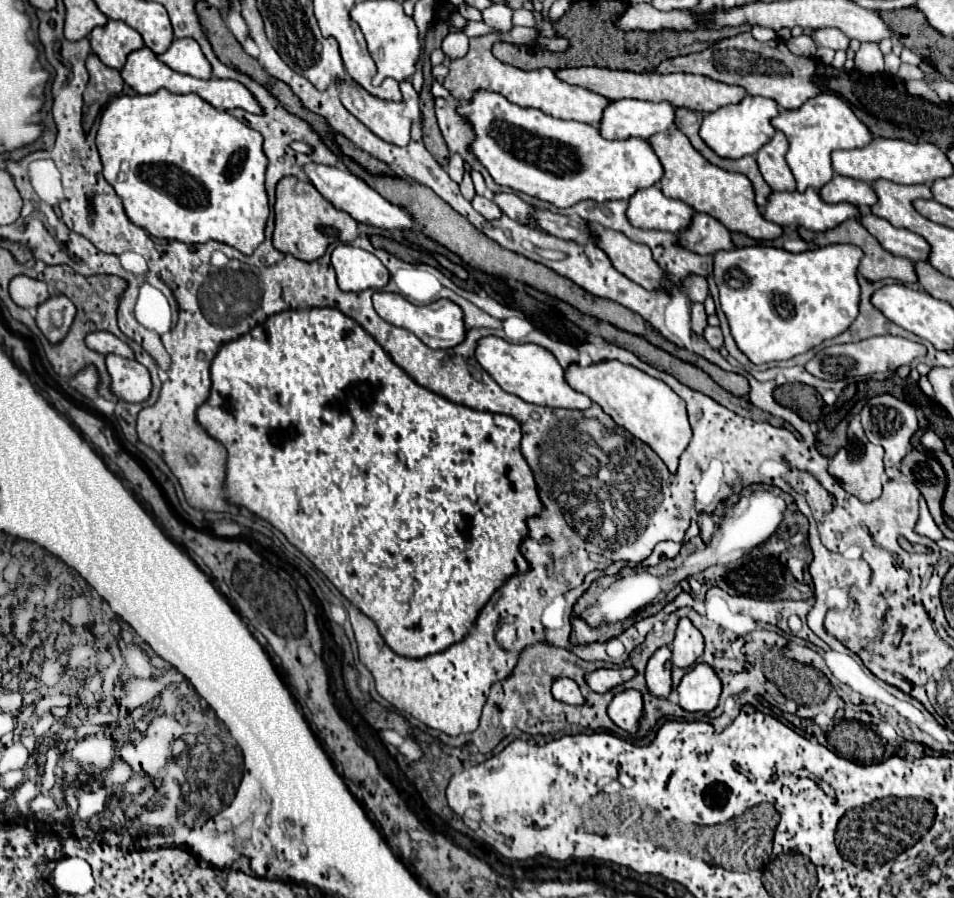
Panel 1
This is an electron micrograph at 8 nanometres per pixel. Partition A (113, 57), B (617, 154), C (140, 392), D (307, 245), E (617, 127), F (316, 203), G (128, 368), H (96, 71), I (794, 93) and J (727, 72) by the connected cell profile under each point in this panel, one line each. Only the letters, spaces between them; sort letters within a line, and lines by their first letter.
A
B
C G
D F
E
H
I J

